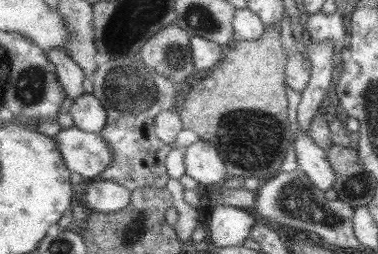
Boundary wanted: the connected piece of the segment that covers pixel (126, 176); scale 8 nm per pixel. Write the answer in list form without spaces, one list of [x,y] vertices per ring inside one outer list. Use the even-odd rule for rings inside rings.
[[[131,56],[102,59],[90,79],[94,86],[92,94],[100,99],[108,113],[108,124],[100,134],[111,144],[114,156],[112,164],[96,179],[123,184],[131,191],[146,186],[166,188],[171,179],[166,160],[172,148],[158,138],[155,123],[158,114],[180,106],[186,88]]]

